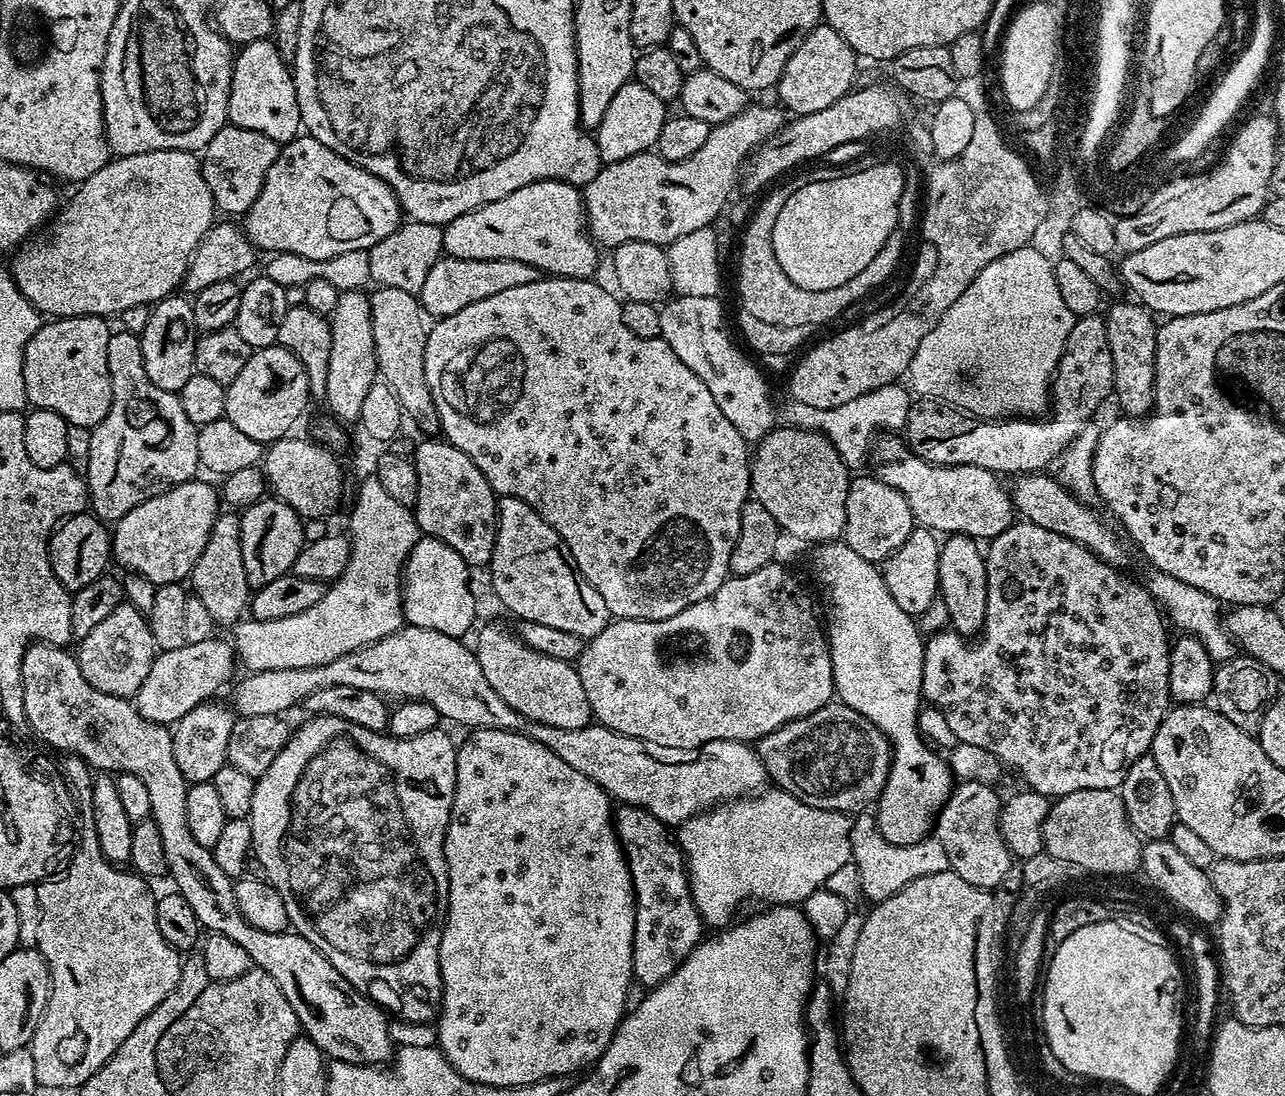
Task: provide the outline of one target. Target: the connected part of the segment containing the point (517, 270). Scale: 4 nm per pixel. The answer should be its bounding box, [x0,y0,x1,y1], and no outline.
[418,254,541,318]

